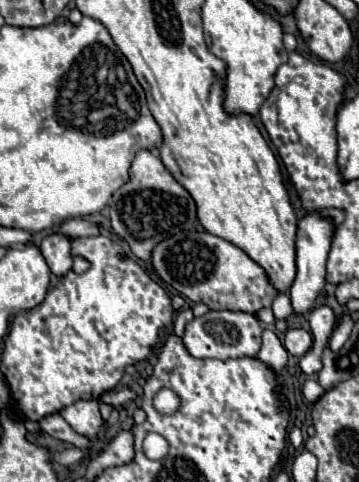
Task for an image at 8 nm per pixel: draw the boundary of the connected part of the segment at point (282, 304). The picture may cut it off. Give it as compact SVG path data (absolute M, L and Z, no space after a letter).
M279 293L273 301L273 315L275 319L289 319L293 315L293 309L289 307L289 297Z

